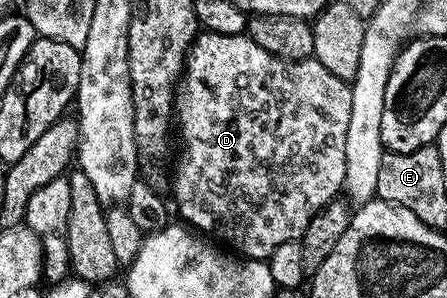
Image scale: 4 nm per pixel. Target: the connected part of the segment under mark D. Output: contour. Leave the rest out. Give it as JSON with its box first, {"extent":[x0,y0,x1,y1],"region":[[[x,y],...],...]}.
{"extent":[172,31,351,261],"region":[[[202,31],[189,50],[185,71],[175,88],[175,120],[176,123],[181,123],[181,136],[185,139],[185,157],[178,162],[177,169],[173,172],[172,203],[175,208],[177,203],[182,216],[180,219],[186,225],[210,237],[222,236],[230,244],[228,247],[242,257],[268,261],[275,246],[283,246],[283,242],[292,240],[300,241],[303,230],[307,230],[307,222],[311,222],[315,213],[342,191],[345,183],[347,122],[351,122],[351,90],[346,81],[331,74],[317,59],[284,60],[263,50],[263,46],[249,39],[248,35],[224,36]]]}

